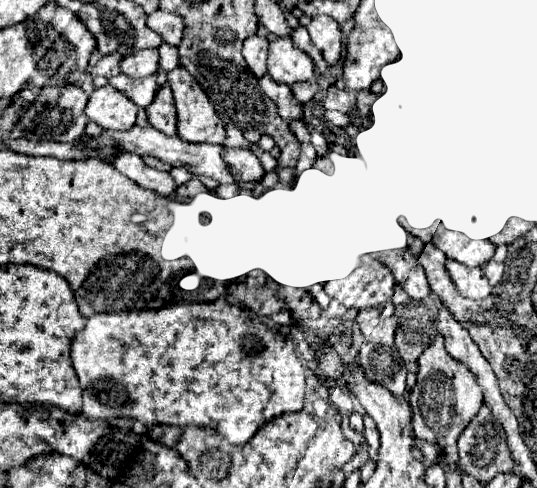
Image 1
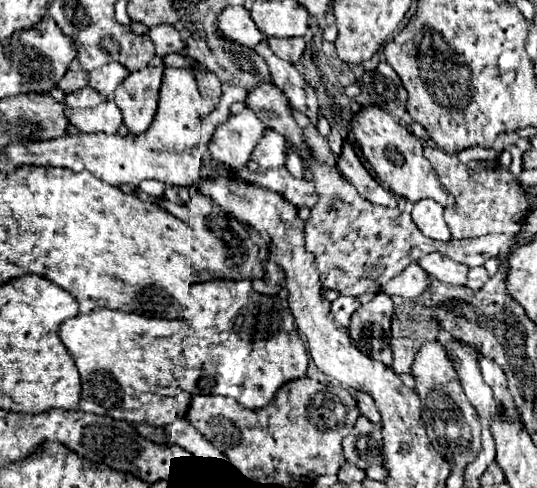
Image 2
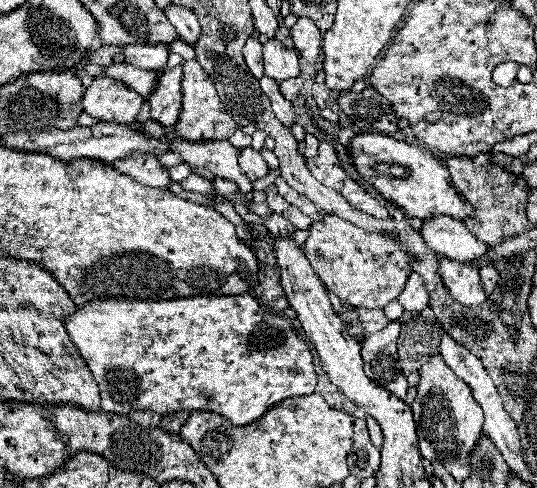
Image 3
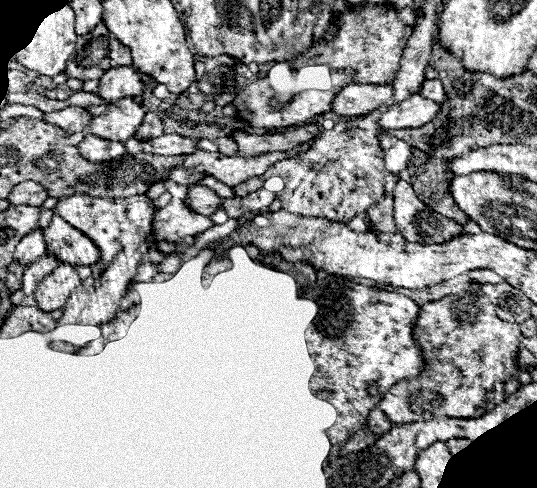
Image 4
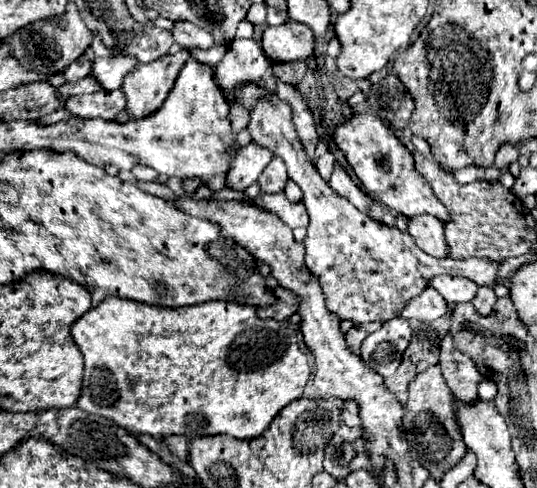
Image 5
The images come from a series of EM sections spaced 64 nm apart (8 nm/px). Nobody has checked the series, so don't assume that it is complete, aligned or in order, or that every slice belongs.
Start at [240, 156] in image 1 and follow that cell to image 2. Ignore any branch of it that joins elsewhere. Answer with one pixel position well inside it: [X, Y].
[271, 154]

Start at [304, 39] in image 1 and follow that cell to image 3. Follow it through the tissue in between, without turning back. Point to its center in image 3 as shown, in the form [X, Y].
[283, 35]

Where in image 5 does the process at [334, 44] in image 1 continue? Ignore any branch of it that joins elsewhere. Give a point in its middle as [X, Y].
[305, 7]

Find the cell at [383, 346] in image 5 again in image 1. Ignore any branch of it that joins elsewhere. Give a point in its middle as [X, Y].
[378, 356]

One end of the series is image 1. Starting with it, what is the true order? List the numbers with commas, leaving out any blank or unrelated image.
1, 3, 4, 2, 5

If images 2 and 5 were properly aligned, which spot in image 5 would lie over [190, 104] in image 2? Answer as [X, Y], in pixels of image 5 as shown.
[204, 95]

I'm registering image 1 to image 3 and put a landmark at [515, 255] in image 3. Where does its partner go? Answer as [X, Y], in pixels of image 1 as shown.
[515, 253]

